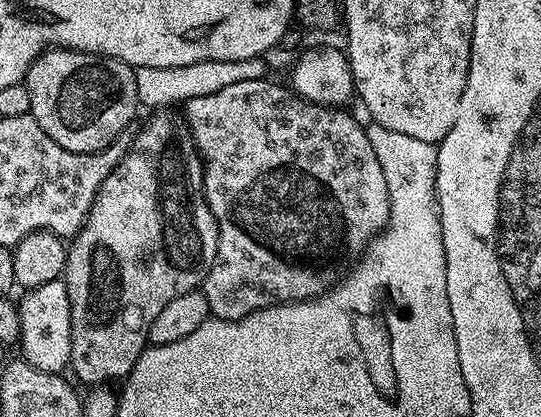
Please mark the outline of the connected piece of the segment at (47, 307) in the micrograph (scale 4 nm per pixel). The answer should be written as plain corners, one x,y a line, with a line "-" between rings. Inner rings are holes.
61,278
45,282
45,286
32,288
24,296
27,297
17,304
21,318
22,359
37,370
62,373
71,362
71,302
67,283

